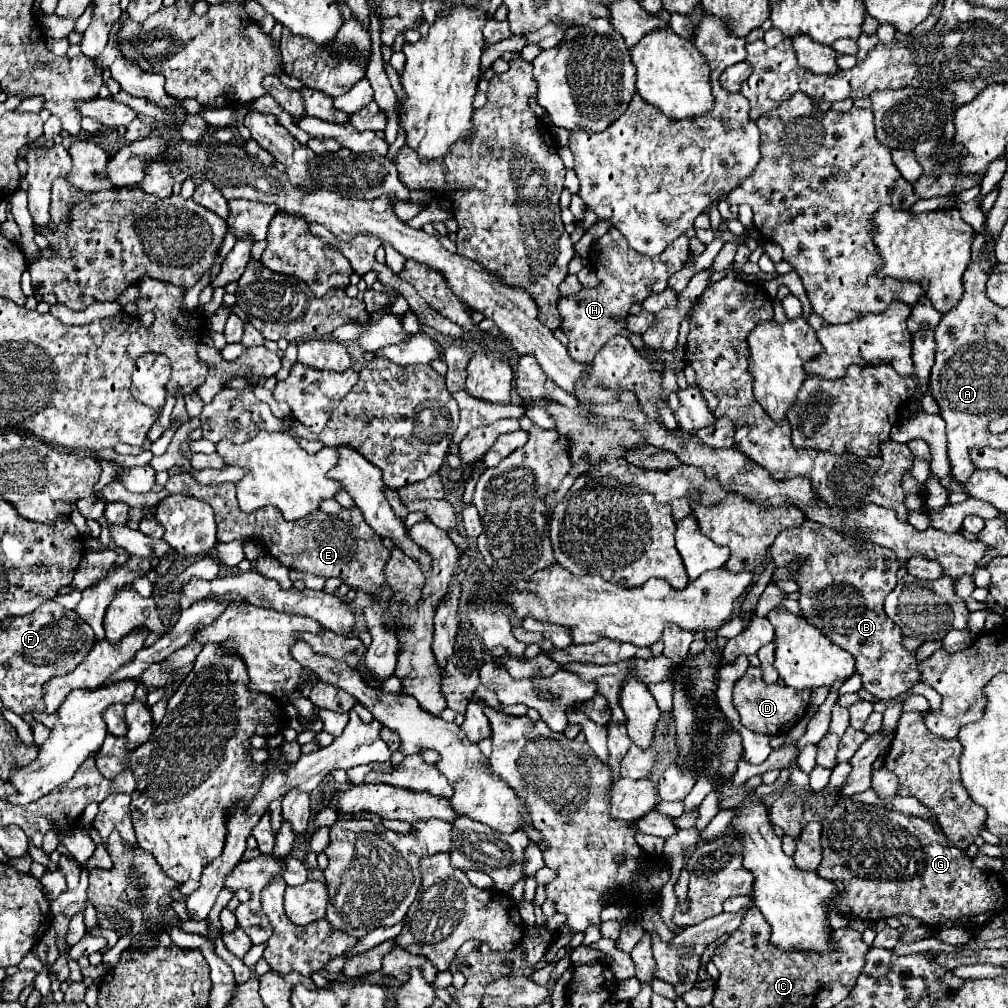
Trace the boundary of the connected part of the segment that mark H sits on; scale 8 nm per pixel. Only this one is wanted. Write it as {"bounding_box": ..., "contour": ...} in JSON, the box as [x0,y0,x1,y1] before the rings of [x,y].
{"bounding_box":[559,227,689,362],"contour":[[[615,227],[602,236],[589,253],[589,261],[597,270],[599,286],[597,288],[581,288],[573,296],[563,296],[559,300],[561,314],[561,330],[569,338],[569,356],[575,362],[591,362],[593,354],[613,336],[617,336],[625,328],[625,318],[633,302],[643,302],[647,296],[655,292],[663,292],[667,288],[667,280],[671,274],[683,268],[689,256],[689,238],[681,236],[671,244],[661,258],[649,258],[633,252],[624,236]]]}

